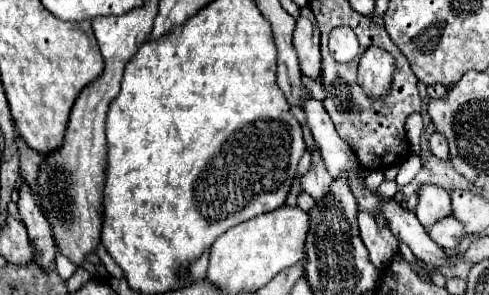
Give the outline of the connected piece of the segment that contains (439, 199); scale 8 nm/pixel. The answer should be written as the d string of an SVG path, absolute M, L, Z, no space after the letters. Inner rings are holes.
M424 184L420 186L418 192L420 192L420 200L416 206L416 216L422 226L430 228L438 220L452 214L450 192L446 192L444 188L434 186L434 184Z

